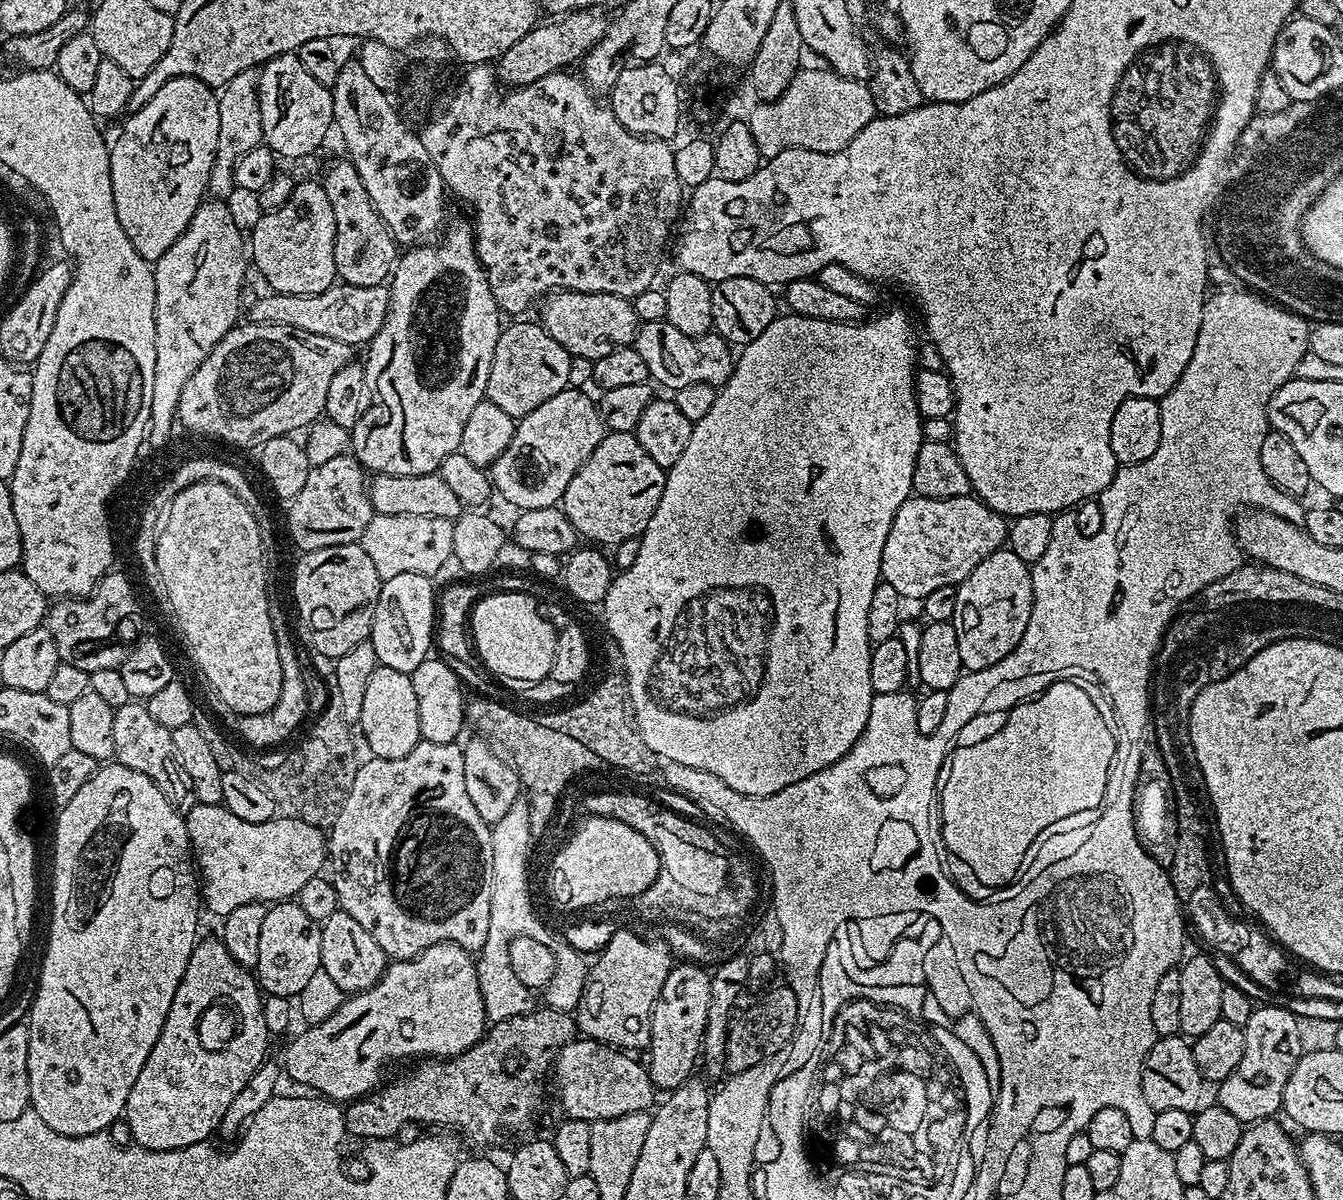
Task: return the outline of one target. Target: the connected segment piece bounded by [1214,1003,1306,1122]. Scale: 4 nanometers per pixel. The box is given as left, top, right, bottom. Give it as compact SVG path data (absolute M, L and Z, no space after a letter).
M1279 1003L1268 1004L1265 1008L1253 1007L1250 1022L1243 1026L1246 1038L1246 1054L1242 1054L1242 1062L1238 1062L1238 1070L1230 1074L1230 1078L1219 1081L1220 1088L1214 1096L1215 1103L1220 1104L1234 1118L1245 1122L1267 1120L1281 1111L1284 1102L1284 1091L1290 1074L1294 1074L1294 1066L1298 1066L1306 1045L1300 1041L1301 1021L1290 1010Z

